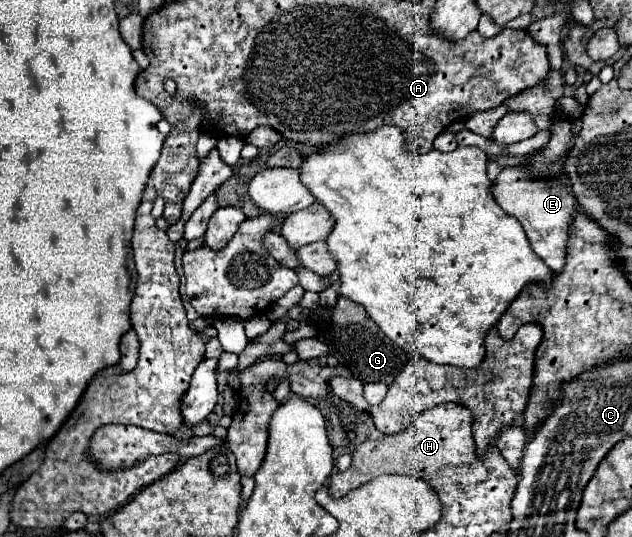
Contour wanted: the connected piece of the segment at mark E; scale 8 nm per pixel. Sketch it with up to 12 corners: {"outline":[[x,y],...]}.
{"outline":[[506,166],[494,198],[532,250],[562,272],[576,196]]}

